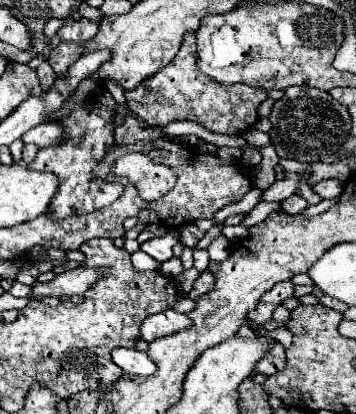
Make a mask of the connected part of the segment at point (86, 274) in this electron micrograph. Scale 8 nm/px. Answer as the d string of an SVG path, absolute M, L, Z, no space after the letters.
M75 268L69 272L63 272L55 276L51 282L35 282L31 288L29 302L41 298L41 296L53 296L61 300L63 296L75 296L83 294L87 288L95 284L95 280L101 276L103 270L91 270L91 268Z

